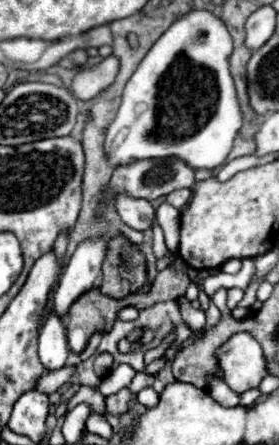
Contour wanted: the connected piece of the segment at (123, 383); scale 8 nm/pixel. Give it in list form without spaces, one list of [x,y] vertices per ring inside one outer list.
[[[119,365],[115,367],[113,371],[109,371],[105,377],[103,377],[103,383],[99,385],[99,391],[107,397],[107,395],[113,395],[117,393],[119,389],[127,387],[131,383],[131,379],[135,377],[135,369],[131,365]]]

